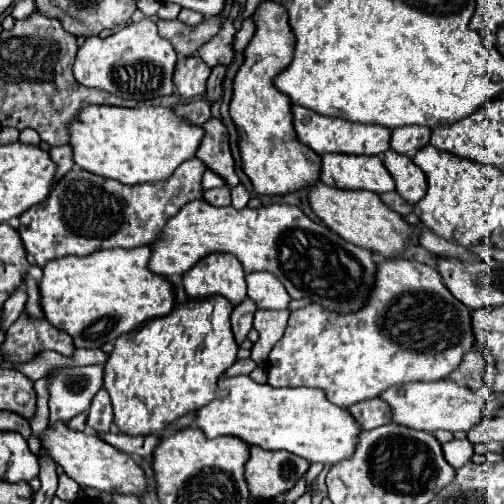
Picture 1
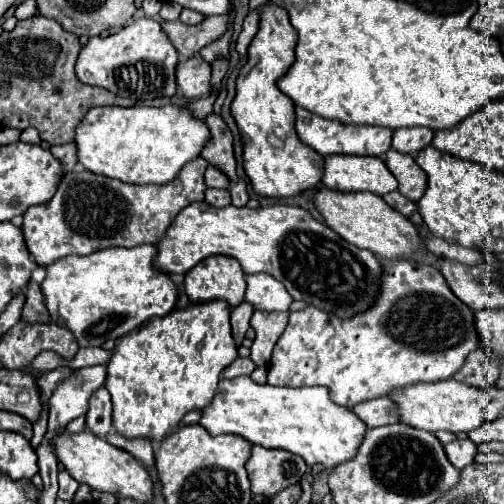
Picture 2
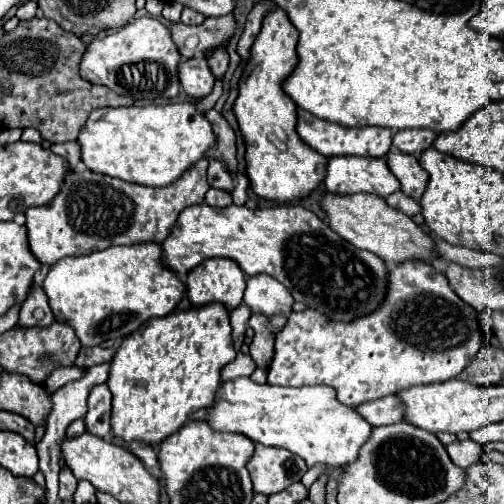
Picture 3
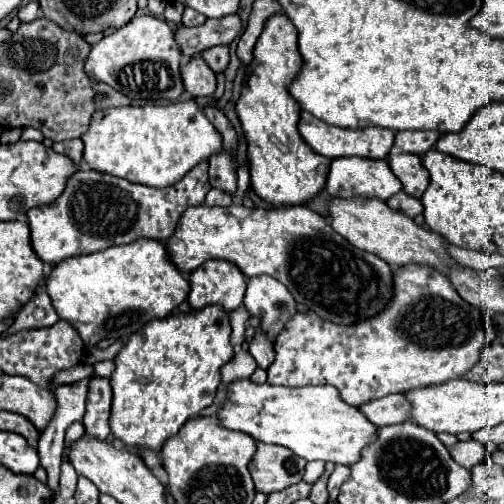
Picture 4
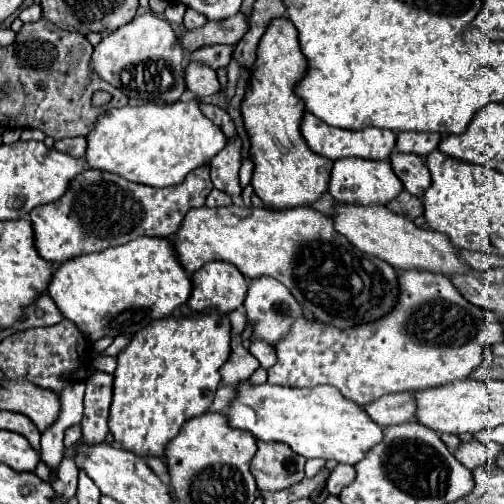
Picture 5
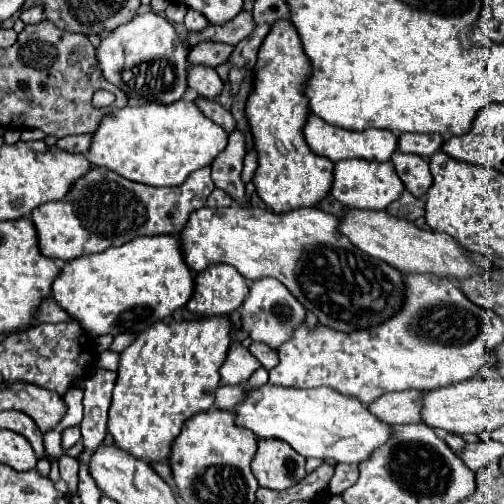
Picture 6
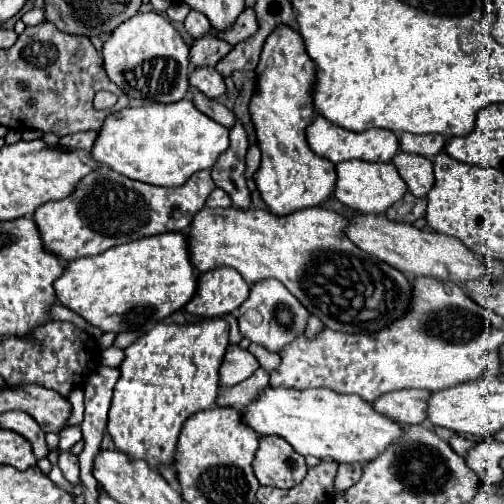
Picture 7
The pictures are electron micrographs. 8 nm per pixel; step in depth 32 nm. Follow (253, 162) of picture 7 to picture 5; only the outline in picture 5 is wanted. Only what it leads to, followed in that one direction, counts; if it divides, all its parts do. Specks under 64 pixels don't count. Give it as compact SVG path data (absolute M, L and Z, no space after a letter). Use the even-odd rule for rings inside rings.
M246 158L246 160L242 162L242 166L240 166L240 186L242 186L242 190L250 184L252 168L254 168L254 164L252 164L252 160L250 160L250 158Z

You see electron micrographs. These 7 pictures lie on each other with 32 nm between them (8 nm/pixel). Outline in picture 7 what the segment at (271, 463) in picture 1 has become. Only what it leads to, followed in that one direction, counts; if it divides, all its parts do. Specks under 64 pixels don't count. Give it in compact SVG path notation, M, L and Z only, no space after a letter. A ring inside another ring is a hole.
M264 436L260 440L252 468L262 486L274 488L292 488L308 472L304 456L292 452L292 446L284 444L278 436Z

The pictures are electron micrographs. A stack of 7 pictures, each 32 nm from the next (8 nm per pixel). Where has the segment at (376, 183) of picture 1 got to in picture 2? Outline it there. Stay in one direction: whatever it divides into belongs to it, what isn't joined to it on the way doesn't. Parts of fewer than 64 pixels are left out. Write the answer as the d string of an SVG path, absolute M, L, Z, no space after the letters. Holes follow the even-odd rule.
M326 156L322 182L332 190L374 192L378 196L398 188L396 178L388 174L384 160L374 156Z

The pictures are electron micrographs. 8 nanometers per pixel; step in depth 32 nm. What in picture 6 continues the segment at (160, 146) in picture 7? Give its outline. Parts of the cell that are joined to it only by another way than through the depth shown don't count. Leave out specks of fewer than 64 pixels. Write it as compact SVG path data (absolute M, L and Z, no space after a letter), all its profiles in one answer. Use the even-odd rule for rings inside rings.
M150 102L142 106L124 106L112 110L92 134L86 154L92 166L108 168L132 182L148 186L180 186L190 172L210 166L228 144L228 134L206 118L196 102Z

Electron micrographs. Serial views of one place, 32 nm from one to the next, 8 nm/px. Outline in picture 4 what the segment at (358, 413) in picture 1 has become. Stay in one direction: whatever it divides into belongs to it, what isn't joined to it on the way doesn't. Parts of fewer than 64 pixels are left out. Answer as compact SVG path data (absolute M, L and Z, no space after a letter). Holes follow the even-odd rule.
M402 394L384 396L360 406L360 412L374 424L374 426L388 426L400 424L408 420L408 400Z

